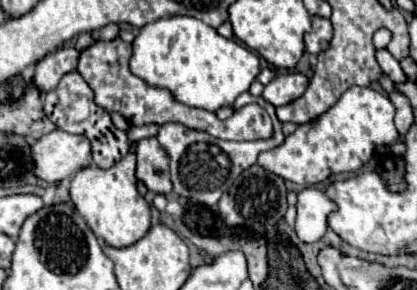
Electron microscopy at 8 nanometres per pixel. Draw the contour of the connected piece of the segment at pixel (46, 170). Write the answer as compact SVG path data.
M55 129L33 145L35 175L47 183L73 177L91 165L91 143L85 135L71 135Z

